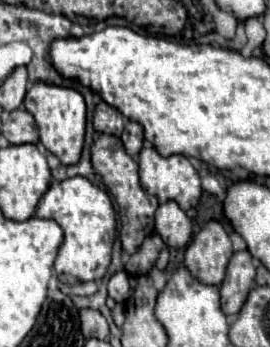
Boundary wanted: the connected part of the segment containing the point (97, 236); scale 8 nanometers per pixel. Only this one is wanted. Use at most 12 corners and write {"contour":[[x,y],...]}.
{"contour":[[83,176],[53,184],[37,216],[65,234],[55,274],[101,280],[115,210]]}

